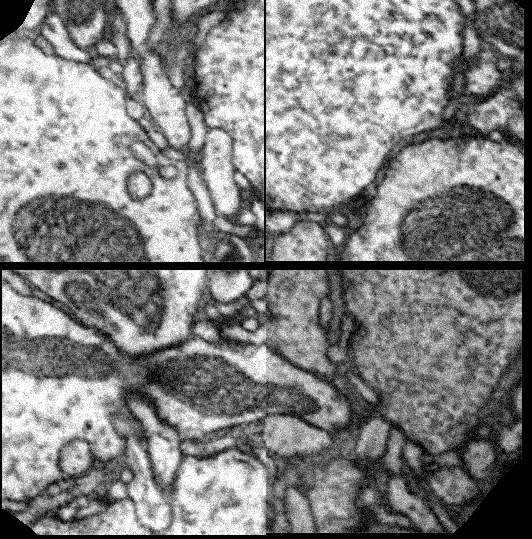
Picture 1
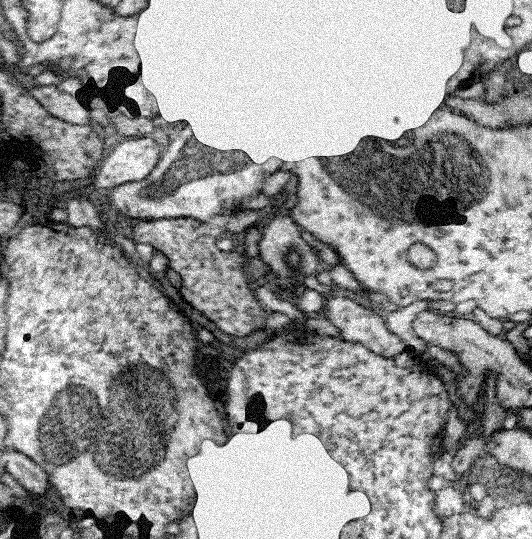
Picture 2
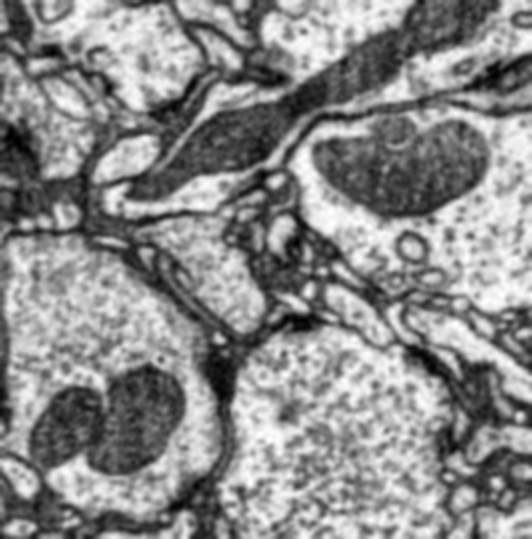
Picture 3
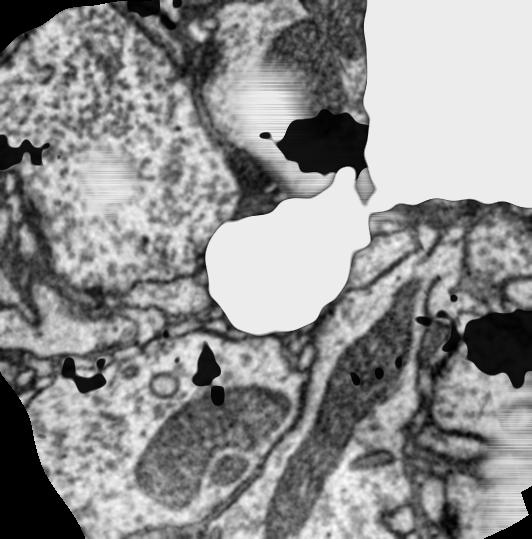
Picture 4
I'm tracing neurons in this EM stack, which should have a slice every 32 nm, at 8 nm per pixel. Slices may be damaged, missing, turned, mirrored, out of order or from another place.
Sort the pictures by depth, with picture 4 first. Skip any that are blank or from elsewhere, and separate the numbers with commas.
4, 2, 3, 1

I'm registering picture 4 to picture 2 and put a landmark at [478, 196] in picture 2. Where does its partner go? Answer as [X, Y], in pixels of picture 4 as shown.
[142, 463]

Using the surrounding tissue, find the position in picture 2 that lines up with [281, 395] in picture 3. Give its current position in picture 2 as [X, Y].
[283, 401]

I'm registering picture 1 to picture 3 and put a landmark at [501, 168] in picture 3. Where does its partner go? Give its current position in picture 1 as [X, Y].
[18, 190]

